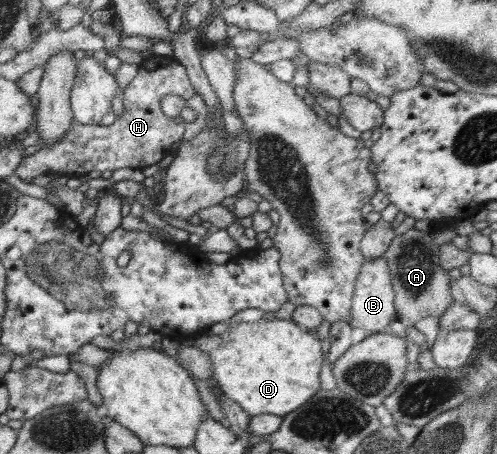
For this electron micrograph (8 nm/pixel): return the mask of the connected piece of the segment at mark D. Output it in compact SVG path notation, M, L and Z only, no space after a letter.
M262 318L251 323L242 321L222 334L198 335L191 344L210 355L218 389L234 402L238 402L251 417L267 413L284 418L286 414L304 406L310 397L321 390L319 374L324 361L322 342L315 336L314 331L302 329L294 321L277 318Z

